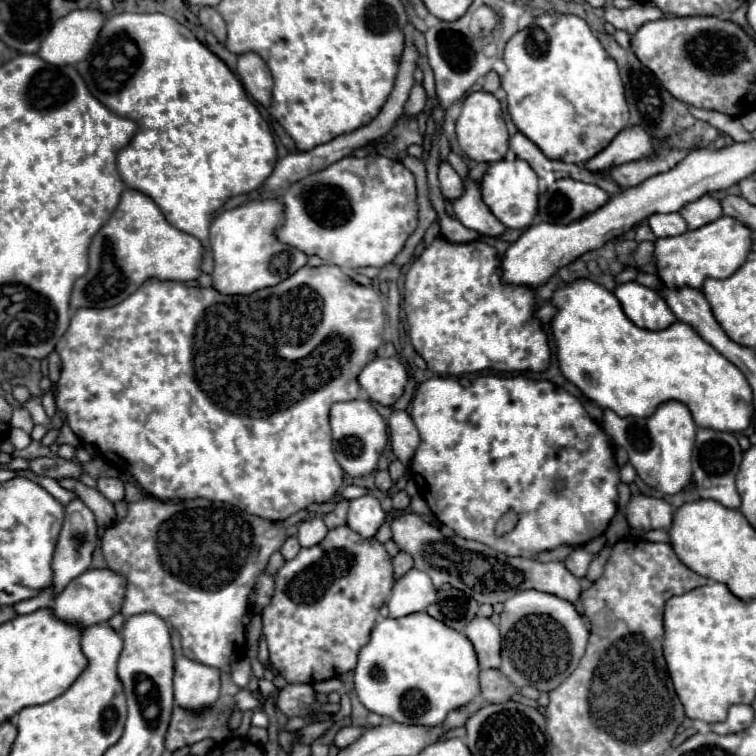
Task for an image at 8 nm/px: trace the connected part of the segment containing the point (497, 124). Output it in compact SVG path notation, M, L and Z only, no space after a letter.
M470 92L464 98L462 114L456 120L456 138L462 152L474 162L498 162L508 152L508 130L502 116L500 102L490 92Z

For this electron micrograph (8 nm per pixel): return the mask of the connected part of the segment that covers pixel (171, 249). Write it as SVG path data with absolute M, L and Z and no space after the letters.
M128 188L124 190L108 224L102 226L90 244L90 268L74 284L70 306L72 310L116 306L148 278L180 282L196 280L202 274L202 254L204 248L198 238L170 226L158 206L146 194Z

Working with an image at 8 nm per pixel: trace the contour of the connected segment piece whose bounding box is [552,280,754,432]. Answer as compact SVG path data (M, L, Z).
M576 280L574 284L556 290L552 304L558 308L556 316L552 318L552 330L560 370L600 408L610 408L618 416L646 418L654 414L662 402L678 400L688 406L698 428L742 432L750 426L754 406L746 376L730 360L718 354L690 324L674 322L672 326L658 332L638 328L626 318L618 298L604 286L590 280Z

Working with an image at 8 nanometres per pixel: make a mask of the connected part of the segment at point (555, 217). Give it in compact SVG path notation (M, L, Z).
M572 178L556 180L540 196L540 218L554 224L570 224L582 216L598 210L608 202L608 194L586 182L576 182Z

